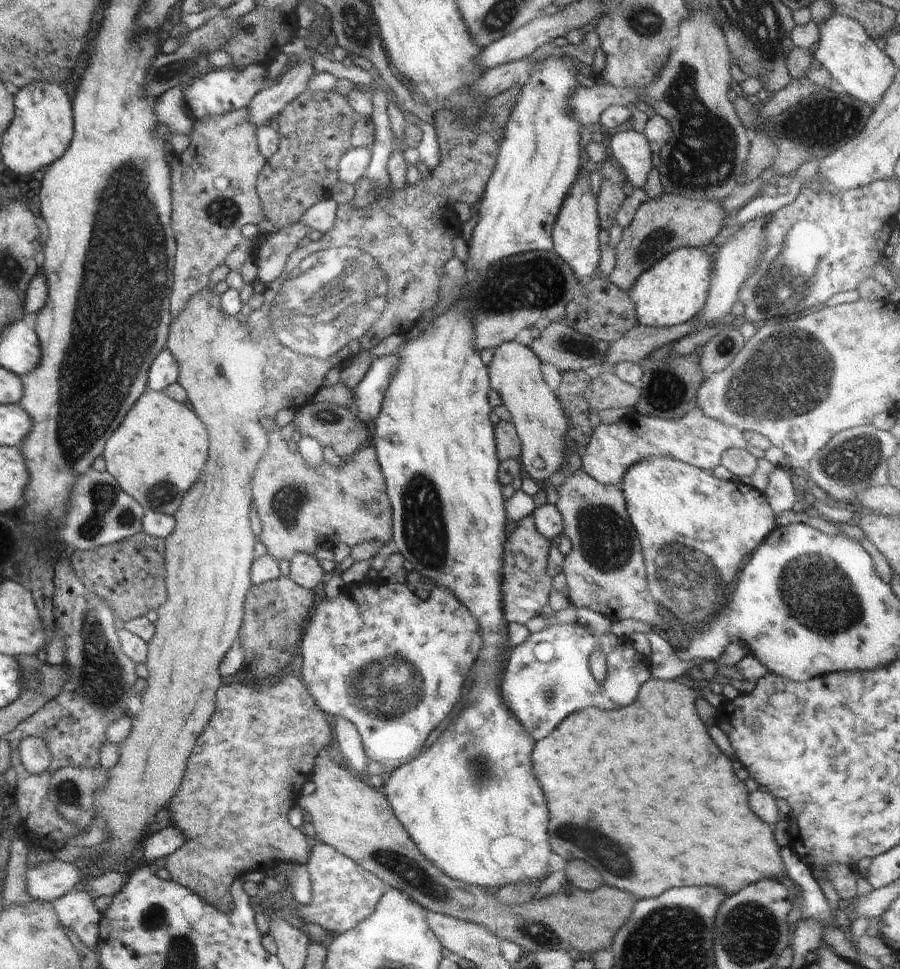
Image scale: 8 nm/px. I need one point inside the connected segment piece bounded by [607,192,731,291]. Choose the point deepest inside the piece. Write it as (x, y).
(661, 225)

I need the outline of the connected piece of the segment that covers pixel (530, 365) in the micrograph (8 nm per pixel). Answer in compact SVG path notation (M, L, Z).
M510 341L494 350L494 359L489 366L490 388L500 395L503 405L512 416L515 432L520 440L520 462L525 474L542 485L567 464L568 416L557 394L543 378L543 363L530 348Z

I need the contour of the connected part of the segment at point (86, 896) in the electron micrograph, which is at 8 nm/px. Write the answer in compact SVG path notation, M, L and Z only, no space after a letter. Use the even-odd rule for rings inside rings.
M72 890L52 904L60 924L73 931L87 948L95 950L99 942L101 914L95 906L92 893L89 890Z

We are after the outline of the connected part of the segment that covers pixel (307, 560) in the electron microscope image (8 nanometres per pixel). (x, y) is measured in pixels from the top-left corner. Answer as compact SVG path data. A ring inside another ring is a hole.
M306 552L294 554L290 562L289 578L303 588L318 592L327 578L319 560Z

